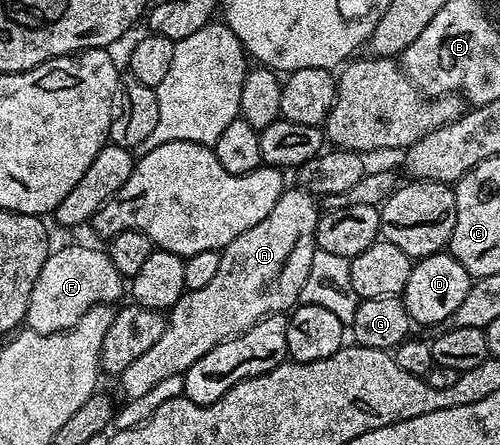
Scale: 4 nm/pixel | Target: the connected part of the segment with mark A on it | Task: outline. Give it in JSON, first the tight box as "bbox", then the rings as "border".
{"bbox":[117,187,320,401],"border":[[[286,187],[272,211],[254,227],[244,231],[244,235],[236,235],[232,243],[221,250],[220,268],[215,277],[206,286],[199,289],[187,289],[169,310],[164,335],[160,335],[157,343],[152,343],[149,351],[144,351],[136,363],[124,367],[117,378],[126,401],[140,399],[140,395],[152,391],[156,383],[169,379],[177,373],[185,374],[200,355],[208,355],[212,347],[224,343],[233,337],[239,337],[272,313],[286,313],[299,304],[300,287],[304,287],[304,279],[308,279],[308,270],[312,268],[312,255],[316,248],[314,236],[320,216],[320,205],[314,194],[299,187]]]}

